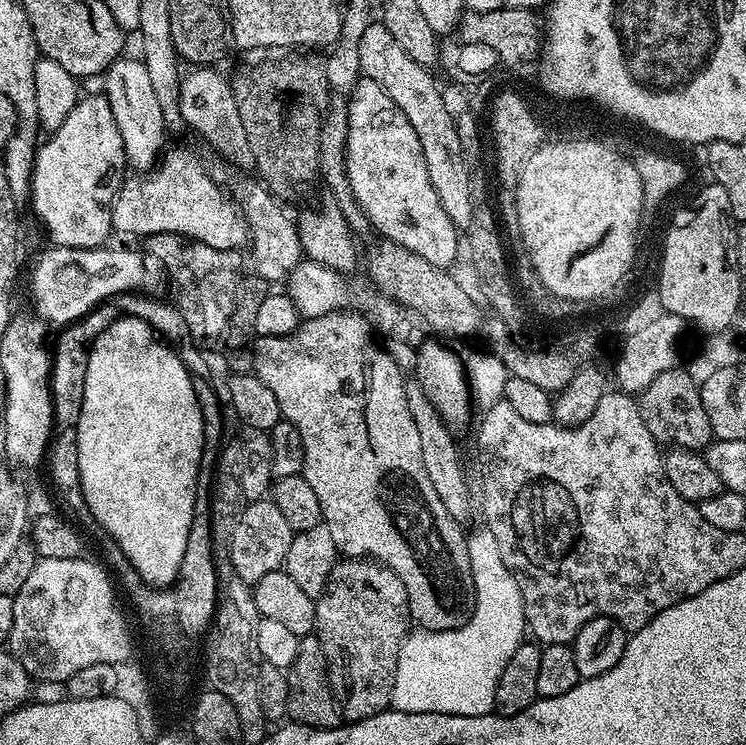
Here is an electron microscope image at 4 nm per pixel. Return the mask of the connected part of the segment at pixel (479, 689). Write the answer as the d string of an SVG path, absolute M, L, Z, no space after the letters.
M480 530L467 537L468 553L470 554L470 570L474 578L474 594L476 595L476 605L472 608L472 614L468 620L457 628L450 630L438 630L431 632L428 628L420 628L419 630L409 631L405 636L400 653L398 654L398 670L394 674L394 694L392 695L391 707L397 712L441 712L442 714L462 714L463 716L486 716L495 709L496 691L498 690L498 678L502 678L502 669L505 668L506 662L510 662L514 650L518 650L518 646L526 636L526 621L524 618L524 603L522 602L522 590L518 590L518 582L514 578L514 574L506 566L506 562L502 562L502 550L498 550L498 541L494 538L494 534L490 534L486 530Z

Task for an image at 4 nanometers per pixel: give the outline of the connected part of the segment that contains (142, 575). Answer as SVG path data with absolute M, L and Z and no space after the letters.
M117 315L116 320L88 349L88 361L86 362L86 386L82 394L82 414L78 418L74 429L76 435L76 448L74 454L78 458L78 470L80 471L80 485L84 494L84 506L87 515L92 515L97 520L103 531L113 536L114 542L122 548L122 553L132 563L132 571L141 581L148 586L171 586L175 584L176 577L180 575L182 558L186 554L186 542L192 525L194 515L194 502L196 501L196 479L200 473L200 463L204 453L204 419L198 402L198 394L194 390L194 377L187 366L182 362L175 347L165 342L157 331L140 317L129 315Z

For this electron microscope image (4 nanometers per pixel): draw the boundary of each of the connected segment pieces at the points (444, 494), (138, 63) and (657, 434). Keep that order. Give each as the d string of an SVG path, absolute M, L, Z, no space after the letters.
M415 378L405 379L406 398L410 402L410 414L418 426L418 439L422 445L422 462L426 466L426 474L430 477L430 483L434 485L434 491L438 498L442 498L442 506L457 522L465 522L472 516L472 492L468 489L468 480L464 477L464 464L460 461L460 452L456 449L456 442L452 438L453 429L444 423L440 412L430 402L430 398L424 392L419 380Z
M121 58L115 60L103 73L103 95L108 97L110 108L114 110L114 120L124 139L124 159L136 170L148 170L159 161L165 151L164 132L166 125L162 106L158 106L158 97L154 95L154 85L150 83L150 73L143 59Z
M675 368L660 374L642 391L638 403L646 428L657 443L692 451L701 451L711 444L714 437L709 415L702 406L699 385L690 378L687 369Z

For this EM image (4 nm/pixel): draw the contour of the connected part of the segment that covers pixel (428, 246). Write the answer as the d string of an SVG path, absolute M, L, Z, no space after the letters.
M367 78L352 89L348 100L348 137L346 138L346 174L350 174L350 190L354 190L354 198L358 198L358 206L366 214L369 225L377 228L383 239L392 240L398 246L418 254L418 258L426 258L430 266L448 270L455 265L462 252L462 236L450 222L446 210L442 210L442 202L430 182L430 174L426 174L426 158L422 158L422 142L418 142L418 134L414 134L414 126L402 114L378 86L378 82Z

